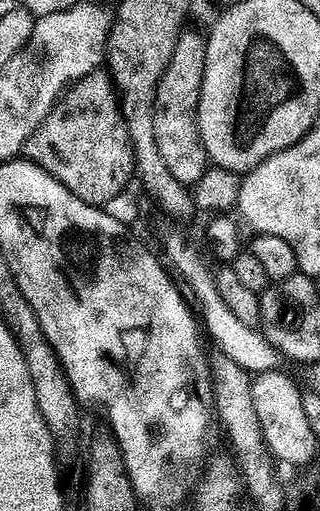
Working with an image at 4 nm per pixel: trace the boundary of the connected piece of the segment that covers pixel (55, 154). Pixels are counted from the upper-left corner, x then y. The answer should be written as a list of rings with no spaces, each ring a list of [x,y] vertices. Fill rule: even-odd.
[[[93,70],[90,74],[79,77],[75,84],[69,84],[64,95],[46,114],[46,118],[30,134],[24,143],[23,155],[33,160],[42,170],[49,172],[70,194],[82,198],[82,202],[103,206],[114,198],[114,194],[125,191],[128,185],[128,168],[133,167],[132,147],[128,142],[126,126],[120,114],[120,103],[113,82],[107,71]]]

